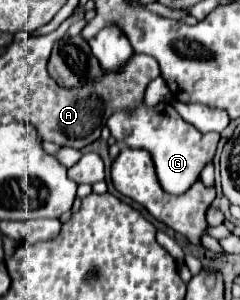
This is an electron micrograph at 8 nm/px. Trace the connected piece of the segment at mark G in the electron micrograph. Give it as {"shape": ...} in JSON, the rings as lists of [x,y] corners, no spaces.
{"shape":[[[167,102],[157,104],[155,108],[139,104],[137,110],[119,110],[117,114],[109,116],[107,128],[117,142],[127,144],[129,148],[143,148],[151,154],[159,184],[169,194],[183,194],[199,178],[203,166],[213,160],[219,142],[219,134],[201,134],[191,124],[187,124]]]}

